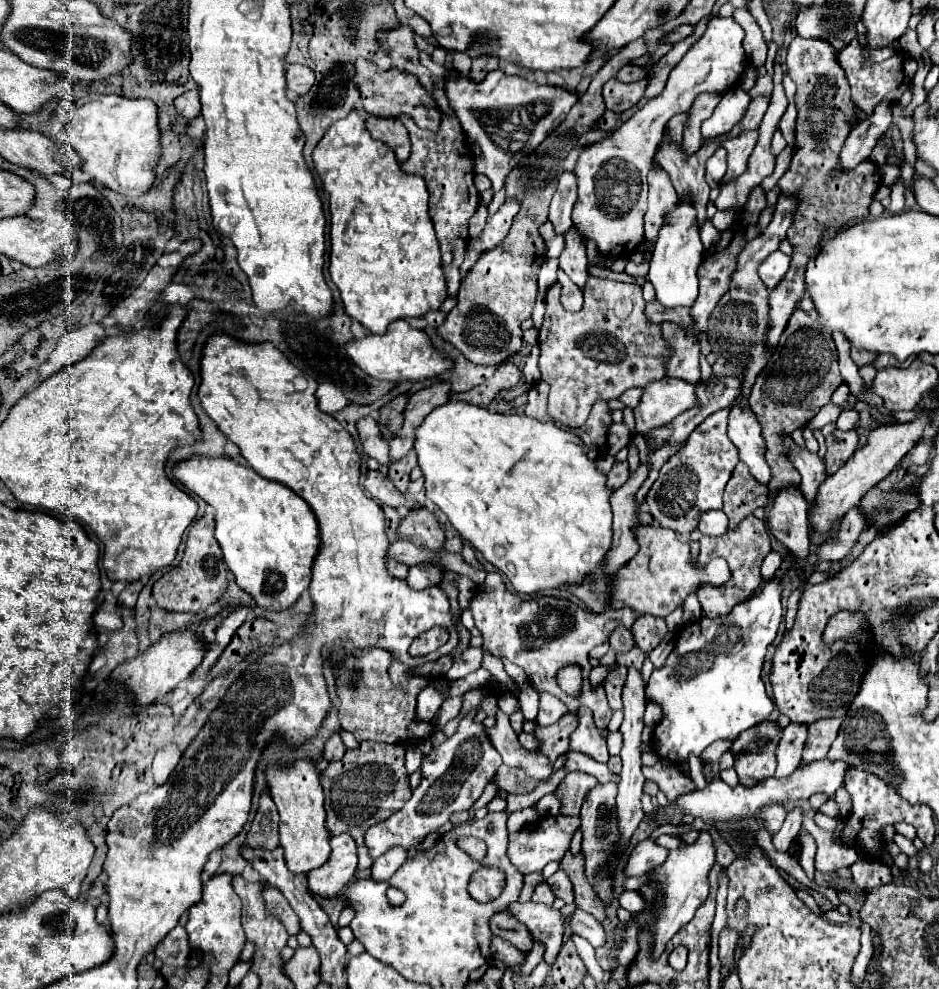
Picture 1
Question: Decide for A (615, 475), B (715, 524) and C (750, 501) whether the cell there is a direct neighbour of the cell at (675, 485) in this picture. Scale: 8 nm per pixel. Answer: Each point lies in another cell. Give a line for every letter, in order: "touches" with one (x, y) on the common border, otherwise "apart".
A: apart
B: touches (706, 512)
C: touches (726, 484)

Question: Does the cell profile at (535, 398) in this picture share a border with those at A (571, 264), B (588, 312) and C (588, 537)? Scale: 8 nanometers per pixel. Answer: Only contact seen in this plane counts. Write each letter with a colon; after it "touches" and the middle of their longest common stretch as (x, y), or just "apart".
A: apart
B: touches (548, 397)
C: touches (535, 418)

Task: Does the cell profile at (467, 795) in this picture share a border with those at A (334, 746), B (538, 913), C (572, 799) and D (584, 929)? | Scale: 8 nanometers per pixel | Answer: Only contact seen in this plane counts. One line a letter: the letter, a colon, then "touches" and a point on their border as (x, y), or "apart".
A: apart
B: apart
C: apart
D: apart

